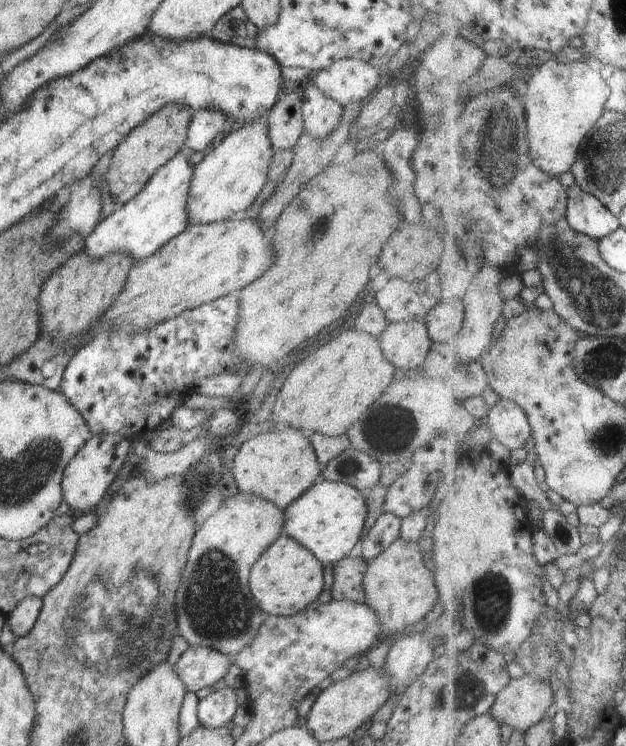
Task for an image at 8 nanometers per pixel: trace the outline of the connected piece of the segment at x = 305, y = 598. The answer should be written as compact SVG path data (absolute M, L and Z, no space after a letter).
M282 536L254 564L249 577L249 590L256 605L266 615L293 616L318 600L325 583L323 568L308 548L289 536Z

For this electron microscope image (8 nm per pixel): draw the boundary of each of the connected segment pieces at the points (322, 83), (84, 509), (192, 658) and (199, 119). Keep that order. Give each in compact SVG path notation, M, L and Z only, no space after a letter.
M341 59L311 75L309 83L345 109L349 104L359 104L370 97L378 86L381 72L361 59Z
M92 435L62 473L63 478L59 484L62 490L62 504L67 505L76 515L94 511L96 505L107 494L122 465L132 459L131 444L132 442L126 438L117 435Z
M189 647L175 664L175 672L190 693L224 679L232 661L215 649Z
M200 110L193 112L186 144L193 151L204 151L214 139L231 125L221 111Z

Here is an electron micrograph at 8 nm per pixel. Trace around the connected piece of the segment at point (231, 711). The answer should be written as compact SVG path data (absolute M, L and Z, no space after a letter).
M226 687L199 700L197 716L204 727L218 729L226 727L226 724L233 720L238 707L235 690Z

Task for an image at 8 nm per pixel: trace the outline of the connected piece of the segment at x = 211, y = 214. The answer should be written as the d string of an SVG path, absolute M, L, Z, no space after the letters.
M265 117L252 123L231 125L230 134L193 168L187 195L187 222L190 225L208 225L230 219L233 214L255 206L268 181L273 154Z

